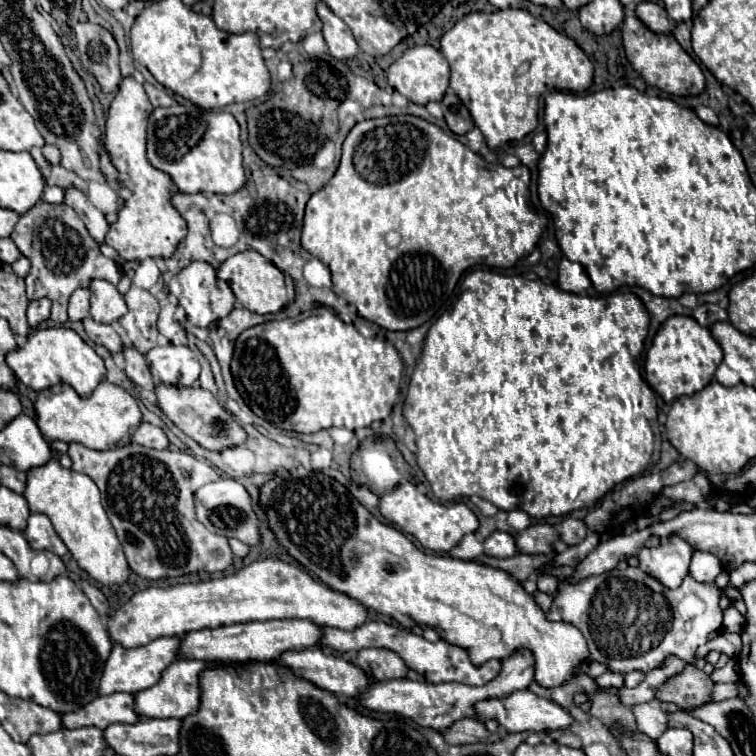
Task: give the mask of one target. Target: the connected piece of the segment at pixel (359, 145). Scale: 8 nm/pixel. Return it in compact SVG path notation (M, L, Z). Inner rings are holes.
M395 115L395 117L361 121L349 131L347 139L343 141L343 157L341 157L339 169L333 175L333 179L323 189L313 193L311 199L307 201L301 245L303 245L305 251L309 251L313 257L323 261L331 269L333 293L339 295L339 297L345 295L345 299L351 305L357 307L357 313L363 319L367 319L371 323L377 323L379 327L389 329L389 331L409 331L409 329L415 329L415 327L427 323L429 319L433 319L435 315L441 313L441 309L451 299L459 277L469 267L485 265L485 267L507 269L507 267L513 267L521 257L527 257L535 249L535 245L537 245L537 241L543 233L543 215L539 215L529 201L530 181L531 173L525 165L513 168L504 167L499 163L491 165L481 155L473 153L467 145L461 143L454 135L447 133L433 123L429 123L429 121L425 121L425 119L421 119L421 117ZM391 231L401 235L401 243L397 247L389 247L385 243L385 235L391 233Z

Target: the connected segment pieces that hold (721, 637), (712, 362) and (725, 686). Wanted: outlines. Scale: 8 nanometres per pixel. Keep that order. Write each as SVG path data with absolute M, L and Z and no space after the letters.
M723 631L705 645L705 653L709 653L709 651L719 651L719 653L725 653L727 657L735 659L741 651L741 635Z
M685 315L669 317L657 331L651 349L645 357L645 379L653 391L657 391L665 403L673 403L679 397L691 397L713 381L713 375L723 361L723 351L713 339L711 331L701 327L695 319Z
M719 683L713 689L713 701L723 701L723 699L731 699L739 695L739 687L737 683Z

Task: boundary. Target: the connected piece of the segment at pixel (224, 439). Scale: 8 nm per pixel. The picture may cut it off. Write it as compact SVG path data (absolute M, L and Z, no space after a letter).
M165 383L155 385L155 395L157 395L157 405L159 409L191 439L195 439L199 445L211 451L221 451L225 447L235 447L245 441L245 431L243 427L233 421L233 417L219 407L217 399L201 389L201 387L167 387Z

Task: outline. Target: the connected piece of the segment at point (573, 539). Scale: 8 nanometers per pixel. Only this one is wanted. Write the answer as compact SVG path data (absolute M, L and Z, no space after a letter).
M567 517L563 519L561 523L561 541L565 545L577 545L585 539L587 535L587 525L579 519L573 519L573 517Z

